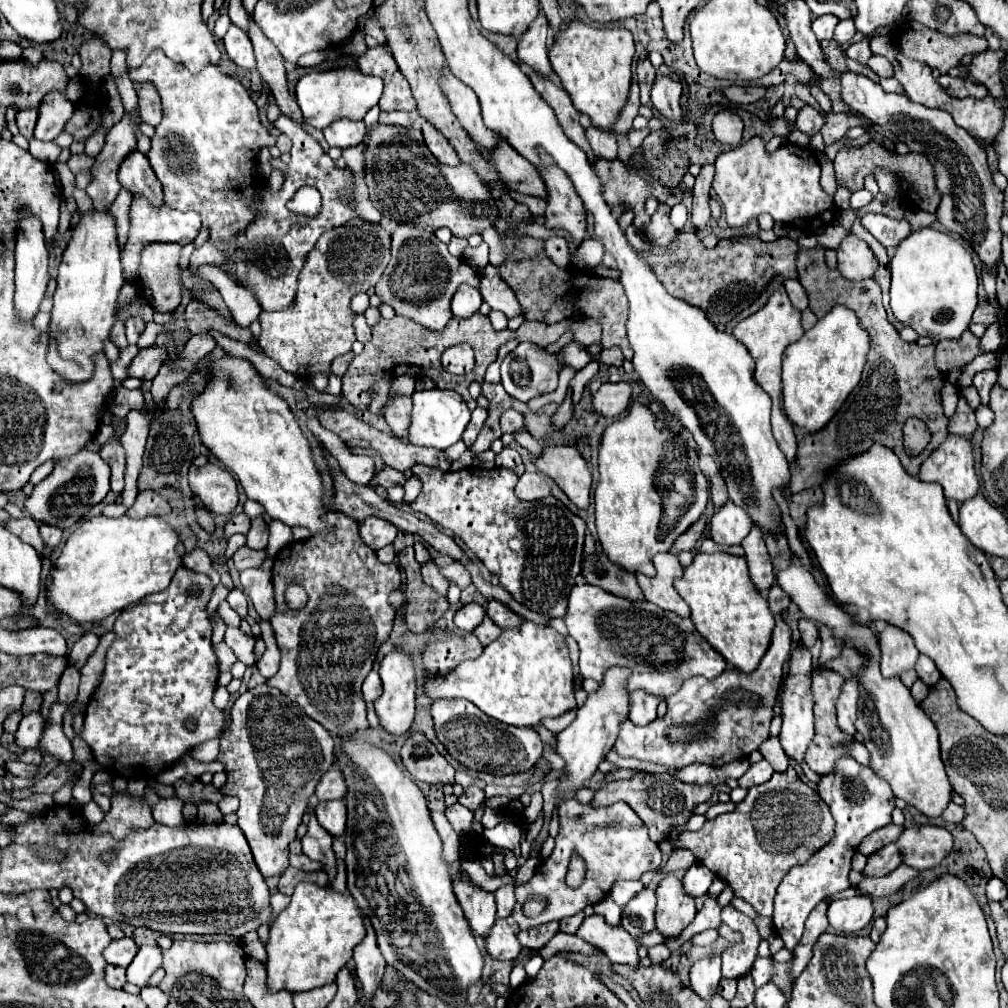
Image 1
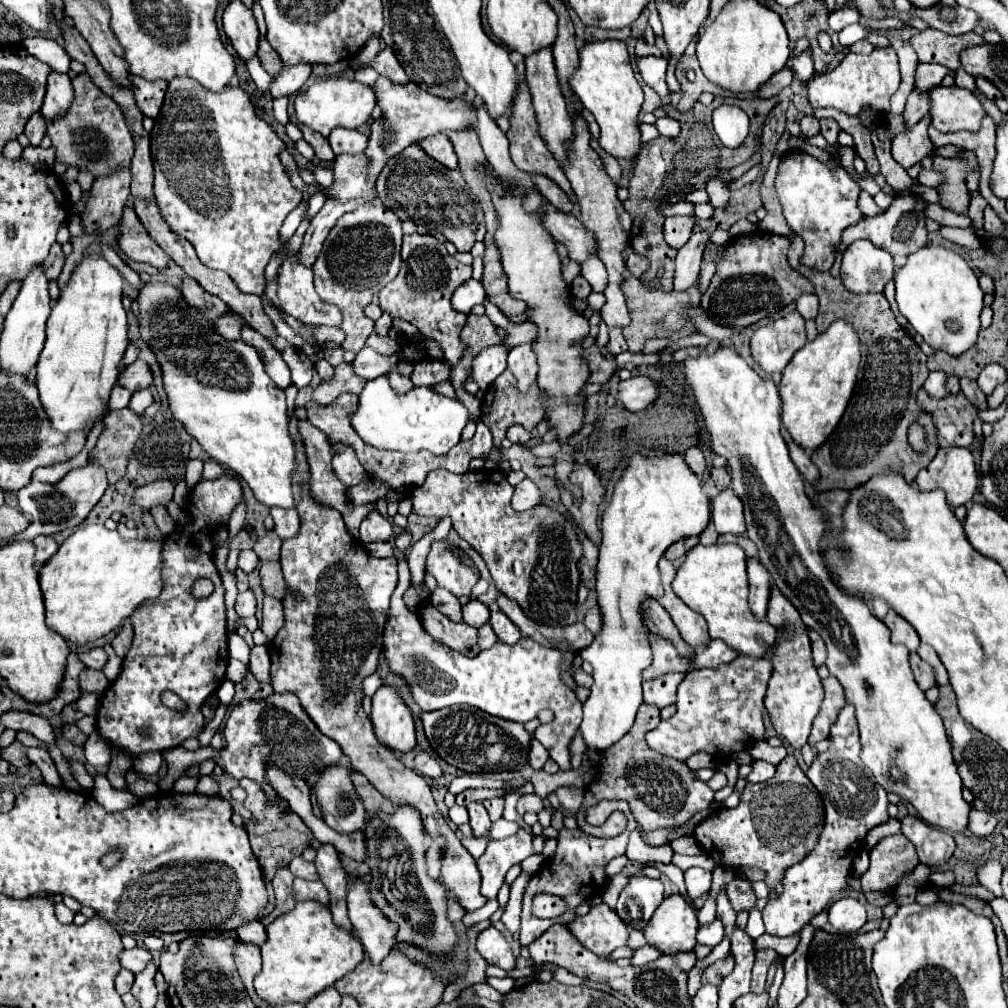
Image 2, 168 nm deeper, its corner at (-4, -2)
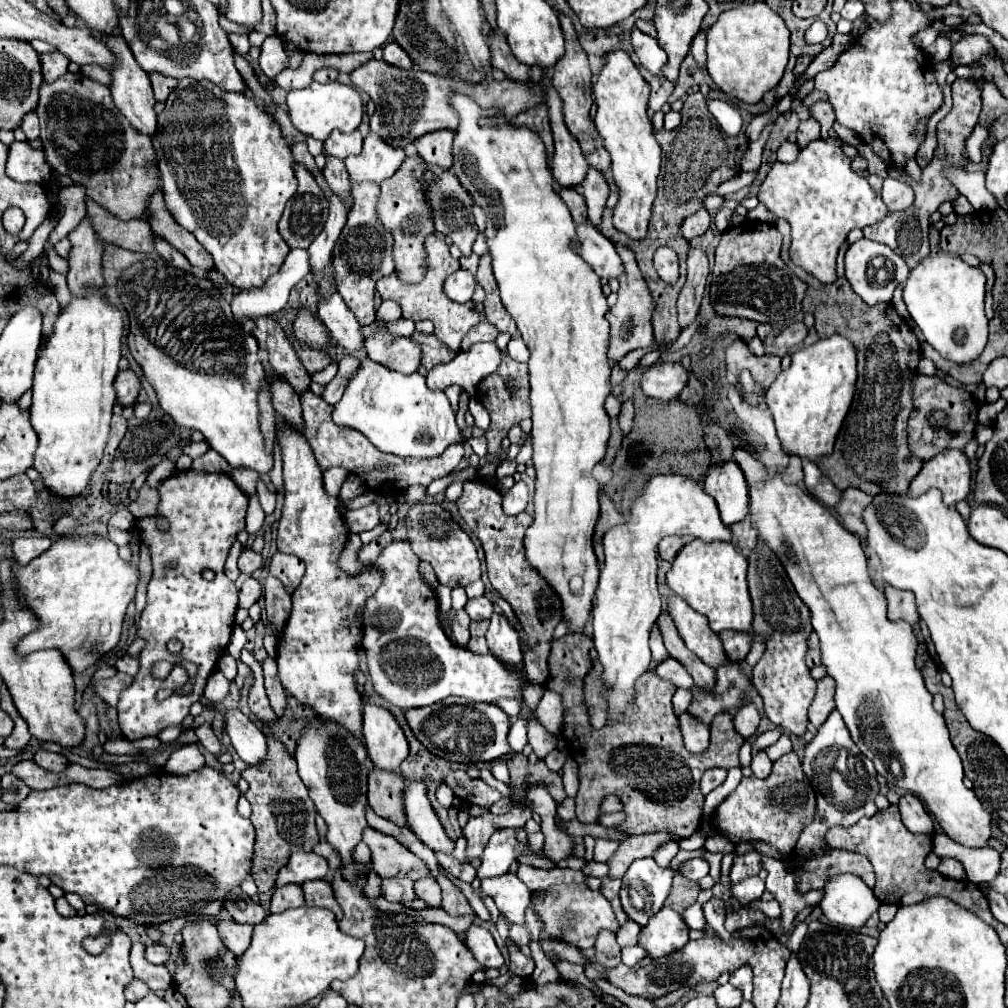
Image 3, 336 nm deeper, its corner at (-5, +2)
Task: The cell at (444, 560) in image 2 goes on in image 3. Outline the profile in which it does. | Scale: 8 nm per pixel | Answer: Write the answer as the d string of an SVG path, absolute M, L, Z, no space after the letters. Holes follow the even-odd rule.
M422 501L418 505L412 505L406 515L406 527L408 527L408 541L412 545L412 551L418 555L418 559L428 561L442 585L454 587L466 587L468 583L480 579L480 559L476 555L476 547L466 535L464 529L458 527L450 519L450 513L438 505Z

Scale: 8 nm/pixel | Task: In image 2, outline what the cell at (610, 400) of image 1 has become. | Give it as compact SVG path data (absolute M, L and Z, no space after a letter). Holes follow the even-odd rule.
M629 377L619 383L619 401L629 411L643 411L659 397L659 383L649 377Z

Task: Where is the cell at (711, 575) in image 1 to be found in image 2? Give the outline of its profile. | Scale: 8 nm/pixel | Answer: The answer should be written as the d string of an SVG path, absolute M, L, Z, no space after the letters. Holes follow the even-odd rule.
M735 543L727 545L697 545L685 557L683 565L679 567L673 583L673 591L677 597L685 601L687 607L701 613L709 625L711 639L721 639L741 655L749 655L759 659L767 653L767 649L775 643L775 629L767 621L755 621L753 613L747 605L747 557L743 549ZM757 635L765 639L765 645L757 643Z

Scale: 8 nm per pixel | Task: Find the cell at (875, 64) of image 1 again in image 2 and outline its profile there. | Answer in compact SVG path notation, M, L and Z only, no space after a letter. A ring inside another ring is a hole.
M875 49L871 55L855 55L849 53L837 69L833 69L829 75L819 75L813 77L807 85L807 99L811 107L835 107L845 111L847 115L859 115L863 107L873 107L879 113L887 117L889 127L889 139L905 131L905 119L903 115L889 115L889 99L891 95L899 89L901 85L901 73L899 73L899 63L897 55L893 49Z

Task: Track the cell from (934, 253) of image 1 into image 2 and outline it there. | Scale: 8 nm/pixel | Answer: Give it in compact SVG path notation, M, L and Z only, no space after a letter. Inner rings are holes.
M923 247L909 255L907 265L895 273L897 305L911 327L935 349L961 355L977 343L983 289L967 261L945 247Z

